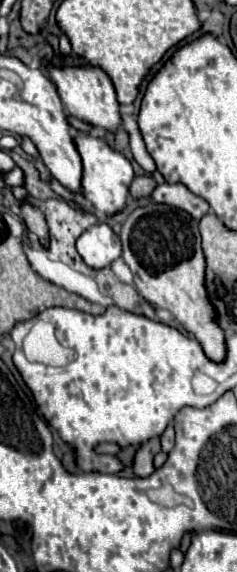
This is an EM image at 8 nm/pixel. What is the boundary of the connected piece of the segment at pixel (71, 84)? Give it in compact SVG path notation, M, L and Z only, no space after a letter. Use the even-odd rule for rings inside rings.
M48 65L48 73L56 81L58 95L64 103L64 109L72 117L76 117L92 127L106 129L106 131L116 131L120 127L120 103L116 101L116 91L114 91L110 77L102 69L90 67L90 65L56 69L56 67Z

